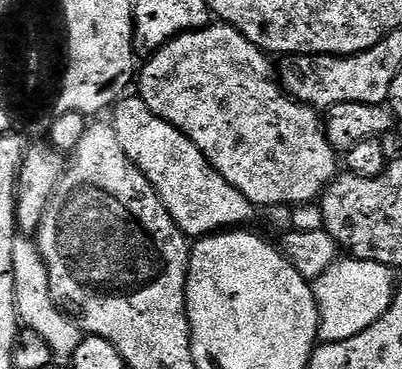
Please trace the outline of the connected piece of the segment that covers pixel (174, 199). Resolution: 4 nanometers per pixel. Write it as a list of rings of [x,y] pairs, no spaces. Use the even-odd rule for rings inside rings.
[[[123,96],[113,106],[113,113],[112,124],[116,139],[120,139],[120,147],[124,147],[124,155],[140,167],[148,183],[152,183],[156,195],[160,195],[168,215],[172,215],[178,230],[187,238],[208,237],[211,233],[251,224],[249,221],[256,213],[256,206],[244,199],[244,195],[240,195],[240,191],[236,191],[236,187],[232,187],[232,183],[228,183],[228,179],[224,179],[224,175],[208,163],[200,147],[196,147],[188,135],[172,127],[172,123],[160,119],[160,115],[156,115],[141,97]]]

